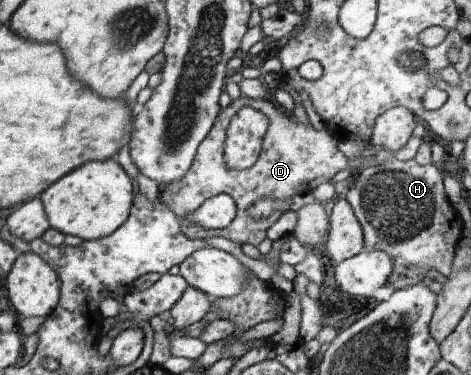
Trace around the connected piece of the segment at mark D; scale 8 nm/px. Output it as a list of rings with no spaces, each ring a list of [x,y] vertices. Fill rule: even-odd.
[[[245,96],[233,100],[233,103],[223,109],[214,128],[207,135],[206,140],[198,147],[194,164],[187,171],[183,179],[169,183],[160,191],[160,202],[169,207],[178,217],[183,217],[182,231],[187,237],[212,238],[221,236],[235,243],[252,244],[258,247],[267,239],[267,231],[275,225],[283,215],[283,211],[273,211],[263,219],[253,219],[250,209],[259,199],[275,199],[285,201],[293,199],[295,195],[305,195],[324,183],[331,183],[336,173],[343,169],[351,170],[351,161],[338,149],[337,140],[327,130],[317,130],[311,125],[306,125],[288,113],[282,107],[275,107],[271,100],[250,99]],[[243,107],[251,107],[261,111],[269,121],[257,162],[248,169],[230,169],[225,165],[222,150],[226,139],[226,131],[232,116]],[[217,194],[229,195],[236,204],[236,217],[229,227],[219,230],[201,229],[198,223],[192,224],[189,215],[197,207],[202,206],[207,199]]]

